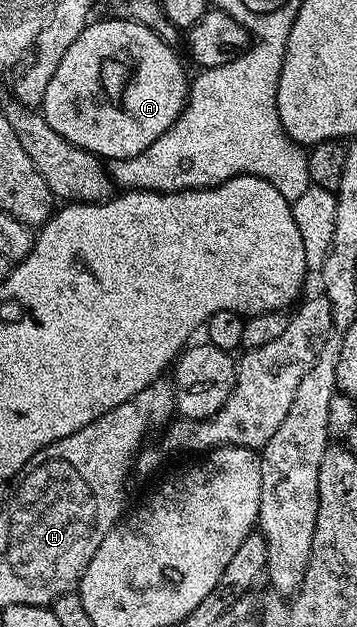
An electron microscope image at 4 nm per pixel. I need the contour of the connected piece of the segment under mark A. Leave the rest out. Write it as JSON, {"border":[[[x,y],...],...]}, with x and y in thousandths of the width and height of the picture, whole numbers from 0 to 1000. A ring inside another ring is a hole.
{"border":[[[311,30],[280,32],[272,38],[269,33],[249,37],[246,43],[230,48],[230,54],[218,54],[218,67],[207,67],[207,73],[196,73],[196,80],[185,80],[174,99],[162,99],[162,112],[151,112],[151,124],[140,124],[140,137],[129,137],[118,167],[118,183],[129,188],[129,195],[140,195],[140,201],[151,207],[162,207],[162,214],[174,214],[174,220],[185,220],[199,230],[230,239],[261,242],[266,249],[303,258],[375,252],[375,246],[398,246],[398,239],[409,239],[409,233],[420,233],[420,226],[454,220],[454,214],[465,214],[465,207],[476,207],[482,196],[510,182],[515,166],[527,159],[532,139],[529,123],[515,123],[515,108],[504,104],[501,93],[493,91],[496,78],[485,72],[454,67],[454,61],[443,61],[443,54],[431,54],[431,48],[398,41],[384,32]]]}

